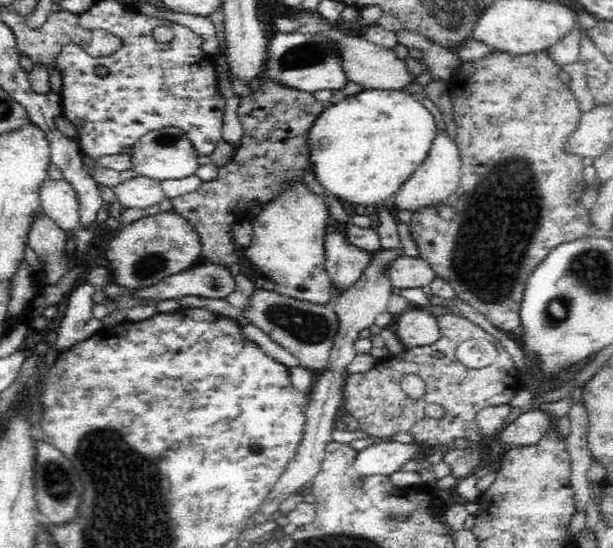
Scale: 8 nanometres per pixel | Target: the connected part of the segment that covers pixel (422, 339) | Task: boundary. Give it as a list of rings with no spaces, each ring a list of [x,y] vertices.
[[[420,308],[403,313],[394,334],[397,339],[400,338],[404,350],[417,345],[435,344],[441,338],[437,317],[431,311]]]

